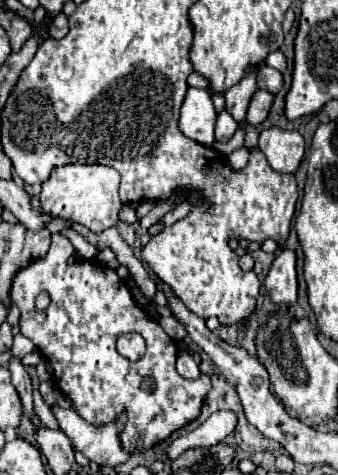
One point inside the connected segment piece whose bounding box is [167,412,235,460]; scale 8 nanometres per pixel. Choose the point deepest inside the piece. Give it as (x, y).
(219, 426)

